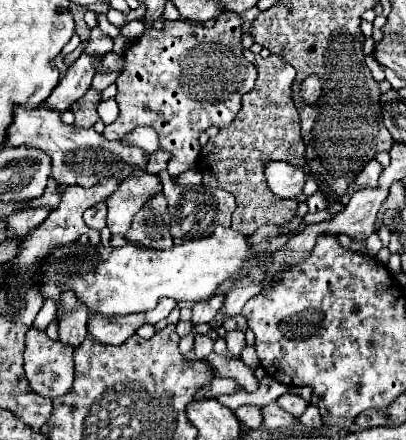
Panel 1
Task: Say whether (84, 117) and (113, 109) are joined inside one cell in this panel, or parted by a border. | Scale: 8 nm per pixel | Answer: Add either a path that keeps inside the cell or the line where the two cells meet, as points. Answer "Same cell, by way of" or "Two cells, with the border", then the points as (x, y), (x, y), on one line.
Two cells, with the border (100, 119), (99, 113), (97, 112), (97, 108), (98, 105), (102, 102), (102, 100)

